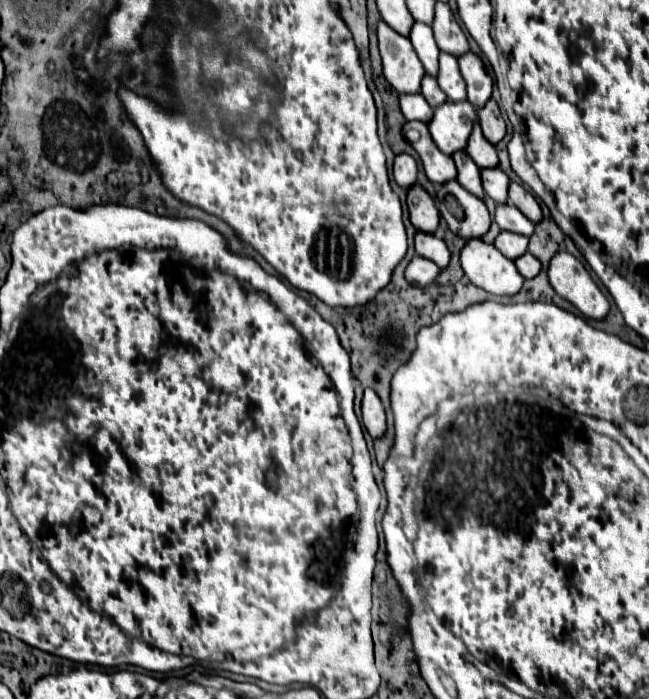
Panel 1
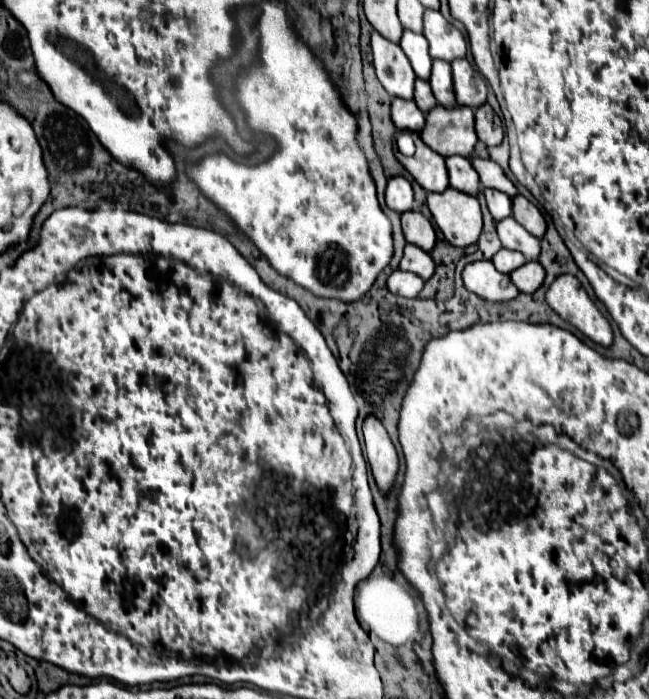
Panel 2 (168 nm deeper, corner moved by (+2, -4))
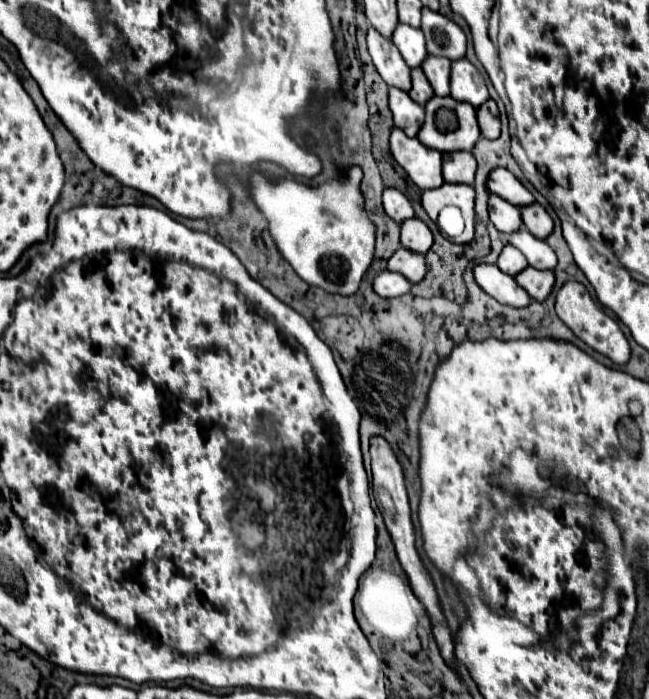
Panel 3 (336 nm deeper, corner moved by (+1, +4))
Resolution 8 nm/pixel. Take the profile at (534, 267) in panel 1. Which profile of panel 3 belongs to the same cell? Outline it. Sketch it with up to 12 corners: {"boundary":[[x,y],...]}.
{"boundary":[[534,267],[514,279],[536,301],[544,301],[554,273]]}

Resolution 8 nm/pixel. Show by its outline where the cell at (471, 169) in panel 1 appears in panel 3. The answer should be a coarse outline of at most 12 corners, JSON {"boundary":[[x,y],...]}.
{"boundary":[[468,151],[444,153],[446,183],[474,183],[476,161]]}

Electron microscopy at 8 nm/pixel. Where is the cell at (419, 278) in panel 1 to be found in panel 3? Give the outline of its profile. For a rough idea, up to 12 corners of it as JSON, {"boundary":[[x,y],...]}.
{"boundary":[[382,271],[374,279],[380,297],[410,293],[412,281],[394,271]]}

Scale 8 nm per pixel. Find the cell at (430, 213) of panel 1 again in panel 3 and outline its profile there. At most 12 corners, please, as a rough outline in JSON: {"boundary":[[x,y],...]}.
{"boundary":[[418,217],[404,221],[400,241],[410,251],[426,253],[432,231]]}

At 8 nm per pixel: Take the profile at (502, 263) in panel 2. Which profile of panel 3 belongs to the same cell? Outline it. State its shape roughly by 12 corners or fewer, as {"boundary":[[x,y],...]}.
{"boundary":[[506,245],[496,265],[514,277],[528,267],[516,247]]}

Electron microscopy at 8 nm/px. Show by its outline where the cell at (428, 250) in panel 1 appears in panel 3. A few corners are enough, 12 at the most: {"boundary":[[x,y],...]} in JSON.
{"boundary":[[400,247],[388,259],[388,269],[412,283],[426,275],[426,259]]}

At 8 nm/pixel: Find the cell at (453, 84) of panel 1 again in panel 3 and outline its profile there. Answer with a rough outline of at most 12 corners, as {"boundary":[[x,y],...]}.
{"boundary":[[428,55],[422,69],[436,95],[450,95],[450,59]]}

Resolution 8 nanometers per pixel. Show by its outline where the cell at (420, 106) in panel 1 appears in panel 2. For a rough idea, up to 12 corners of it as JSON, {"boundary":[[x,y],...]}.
{"boundary":[[391,101],[391,119],[397,129],[419,133],[425,113],[415,101]]}

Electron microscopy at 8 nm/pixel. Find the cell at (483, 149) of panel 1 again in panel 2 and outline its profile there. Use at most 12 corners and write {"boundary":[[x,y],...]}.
{"boundary":[[473,157],[485,189],[517,195],[517,187],[507,179],[495,161]]}

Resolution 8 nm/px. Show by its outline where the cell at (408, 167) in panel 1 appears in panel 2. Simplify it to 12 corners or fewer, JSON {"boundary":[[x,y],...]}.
{"boundary":[[391,177],[385,203],[399,215],[415,207],[411,183]]}

